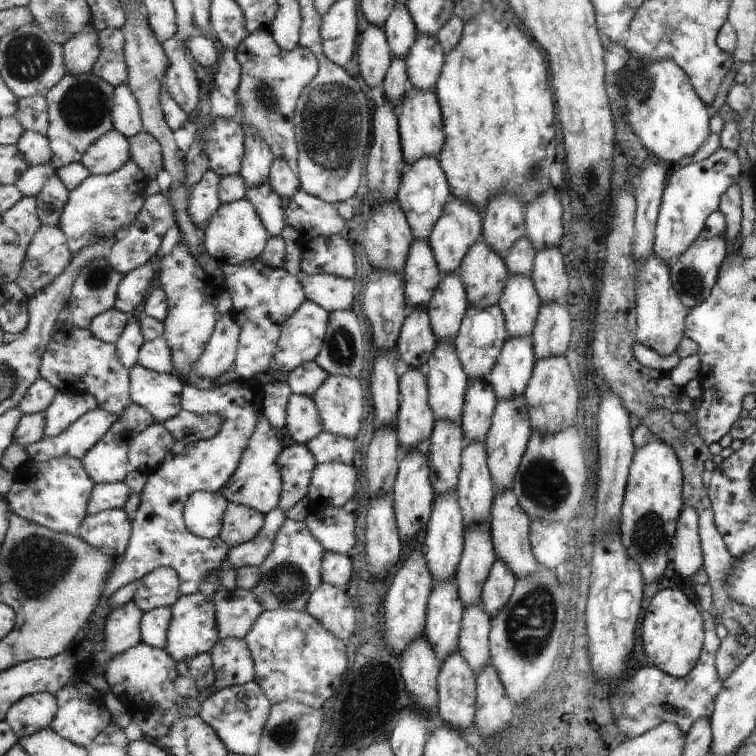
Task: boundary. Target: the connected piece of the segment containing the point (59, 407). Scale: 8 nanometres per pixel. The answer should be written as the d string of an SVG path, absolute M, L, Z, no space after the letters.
M59 392L54 404L47 410L46 436L56 438L68 430L79 418L99 407L93 394L66 394Z

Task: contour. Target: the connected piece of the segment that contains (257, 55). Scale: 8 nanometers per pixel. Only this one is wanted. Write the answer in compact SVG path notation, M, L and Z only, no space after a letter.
M268 31L247 34L235 50L236 60L241 66L237 88L237 103L242 106L244 122L254 128L260 138L270 146L274 158L295 162L298 156L294 111L300 92L318 72L316 57L310 50L296 46L293 50L282 50Z

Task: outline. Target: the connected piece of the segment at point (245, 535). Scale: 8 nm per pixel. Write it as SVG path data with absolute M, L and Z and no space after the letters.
M228 503L225 518L225 528L221 534L228 548L240 546L243 542L252 540L262 529L264 514L242 504Z

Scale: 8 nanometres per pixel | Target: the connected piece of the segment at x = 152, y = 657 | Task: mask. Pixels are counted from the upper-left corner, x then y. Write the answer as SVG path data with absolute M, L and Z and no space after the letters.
M146 642L114 656L107 663L105 678L146 737L156 738L159 742L166 741L176 722L188 716L198 716L203 709L199 682L191 674L182 676L176 668L176 659L167 650Z

